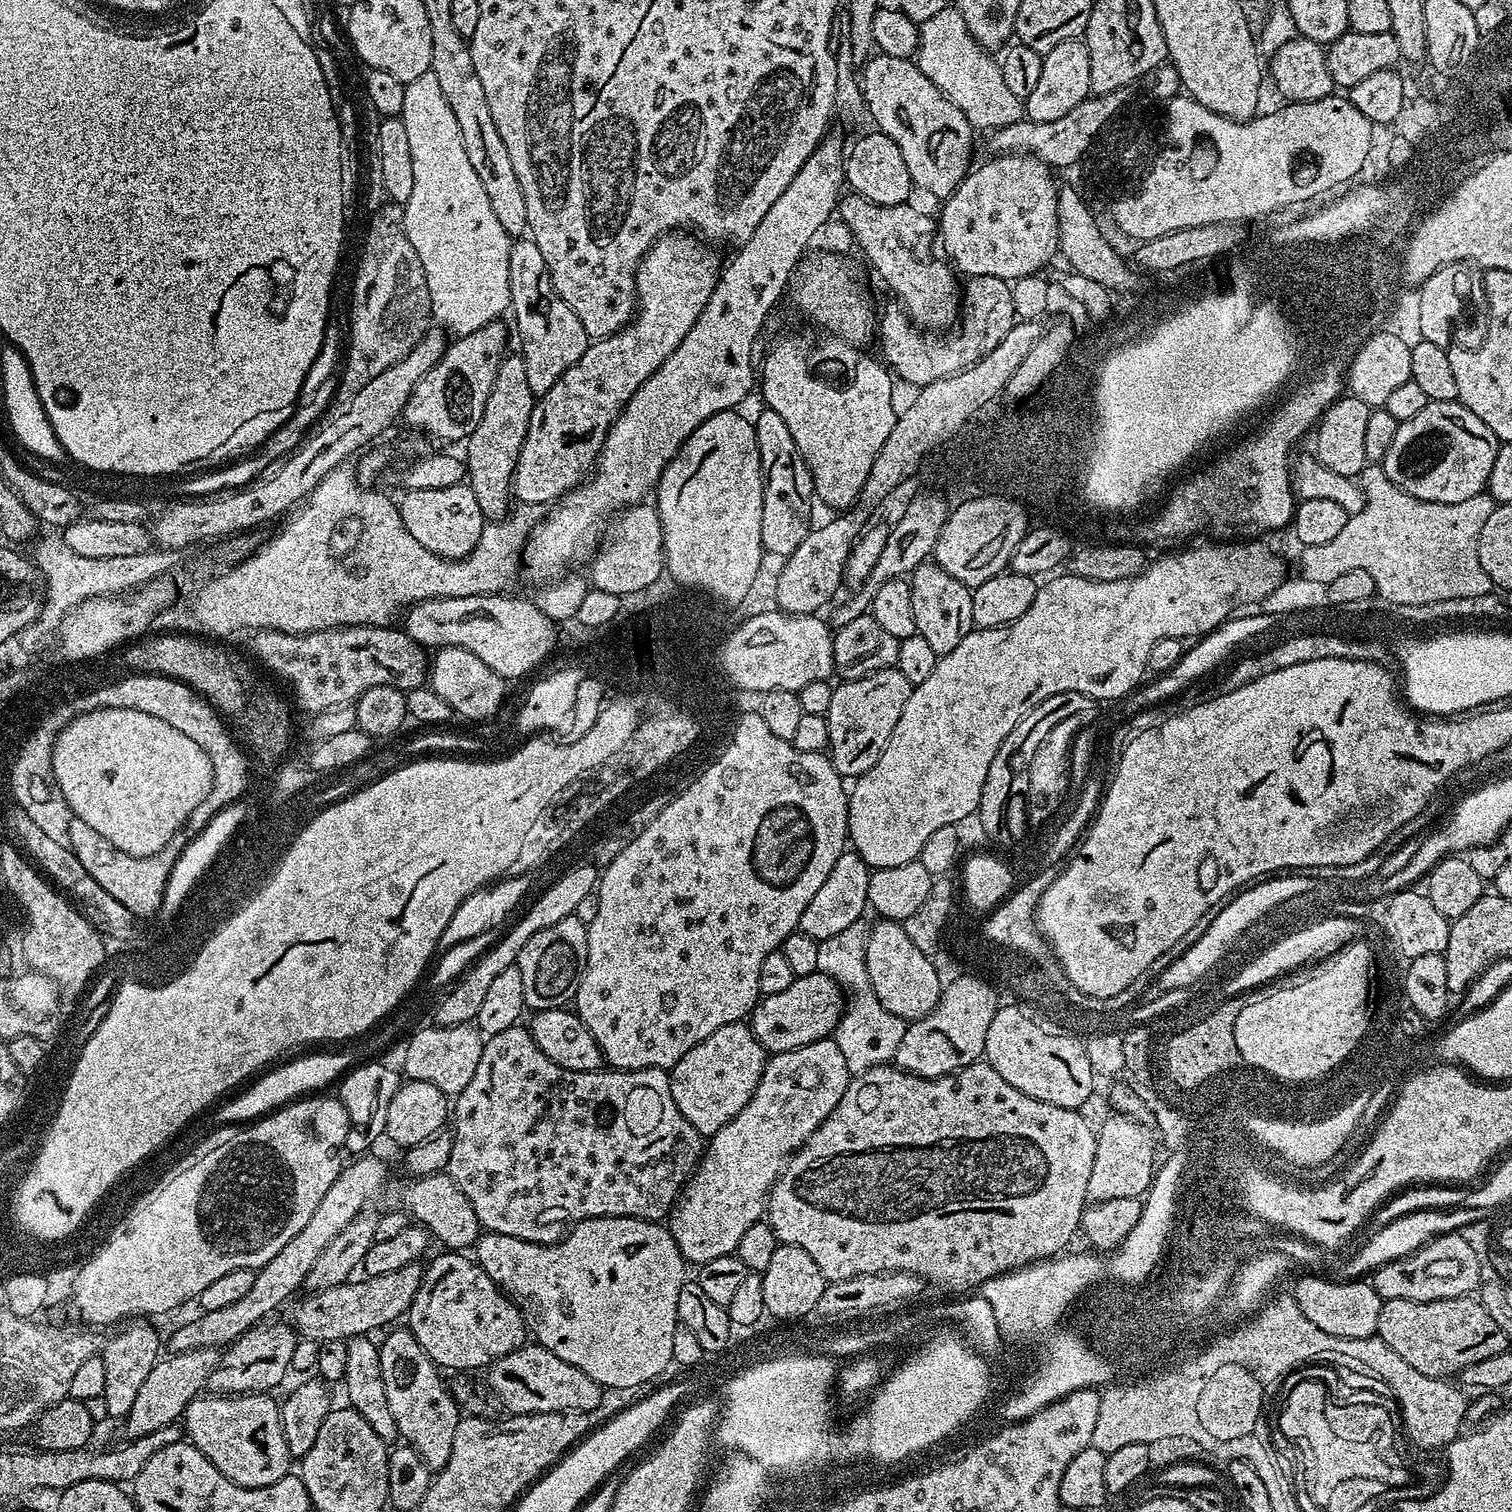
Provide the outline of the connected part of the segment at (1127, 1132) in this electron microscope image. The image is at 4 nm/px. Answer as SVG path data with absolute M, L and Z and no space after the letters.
M1112 1114L1096 1132L1094 1170L1090 1170L1088 1200L1099 1202L1110 1198L1143 1197L1152 1186L1158 1167L1152 1136L1144 1124L1128 1114Z

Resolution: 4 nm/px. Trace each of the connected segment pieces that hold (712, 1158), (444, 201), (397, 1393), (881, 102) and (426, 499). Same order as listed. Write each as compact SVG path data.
M832 1038L767 1057L764 1073L750 1102L707 1141L700 1163L680 1189L672 1211L666 1217L666 1227L689 1265L701 1266L712 1259L735 1253L742 1234L745 1234L750 1226L760 1222L765 1215L768 1195L772 1193L772 1187L780 1177L784 1165L807 1142L810 1134L814 1134L814 1130L822 1126L834 1106L842 1102L842 1094L848 1088L849 1079L846 1057Z
M429 70L404 86L406 99L399 117L410 137L414 157L414 191L407 203L407 235L418 250L426 274L433 321L453 337L474 334L509 311L510 250L513 241L502 230L470 158L462 147L458 118Z
M393 1327L388 1334L378 1344L382 1386L386 1386L386 1403L390 1406L390 1414L394 1414L399 1439L418 1450L428 1468L445 1468L454 1450L454 1430L458 1430L462 1418L461 1405L444 1385L441 1369L428 1357L426 1350L422 1350L418 1338L414 1338L408 1327Z
M873 55L862 68L862 91L867 115L872 115L876 123L873 125L894 138L894 146L902 150L902 159L906 161L906 170L910 170L913 185L932 196L951 196L974 164L974 129L966 114L962 114L962 110L958 110L958 106L922 74L915 59Z
M467 482L446 486L446 490L405 491L403 495L404 501L401 499L398 504L402 522L406 530L410 530L410 535L426 546L426 550L438 554L444 560L463 560L474 550L474 546L478 546L486 521L482 510L478 510L478 498L474 498L474 490Z

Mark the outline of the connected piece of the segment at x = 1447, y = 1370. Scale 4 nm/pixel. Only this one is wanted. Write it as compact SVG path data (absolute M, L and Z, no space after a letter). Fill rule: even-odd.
M1471 1295L1446 1298L1434 1302L1410 1302L1409 1300L1386 1300L1380 1305L1376 1336L1402 1362L1410 1362L1418 1374L1437 1378L1452 1378L1466 1366L1482 1362L1482 1358L1494 1358L1505 1351L1510 1341L1498 1330L1498 1322L1486 1314L1479 1299Z

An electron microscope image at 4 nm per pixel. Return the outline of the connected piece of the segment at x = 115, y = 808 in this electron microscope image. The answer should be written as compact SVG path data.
M96 709L90 713L82 713L81 716L72 719L64 729L57 732L51 779L60 788L73 817L86 822L86 826L90 826L90 830L98 830L98 834L102 834L102 838L106 838L111 847L122 850L126 854L149 856L158 854L158 850L162 850L166 846L166 842L170 842L170 838L174 838L174 834L183 826L186 818L190 814L194 814L194 806L207 801L212 785L212 763L202 750L202 746L198 746L198 742L194 742L194 738L186 738L186 734L174 730L174 726L170 726L170 722L162 722L162 718L154 718L154 714L146 714L138 710Z

